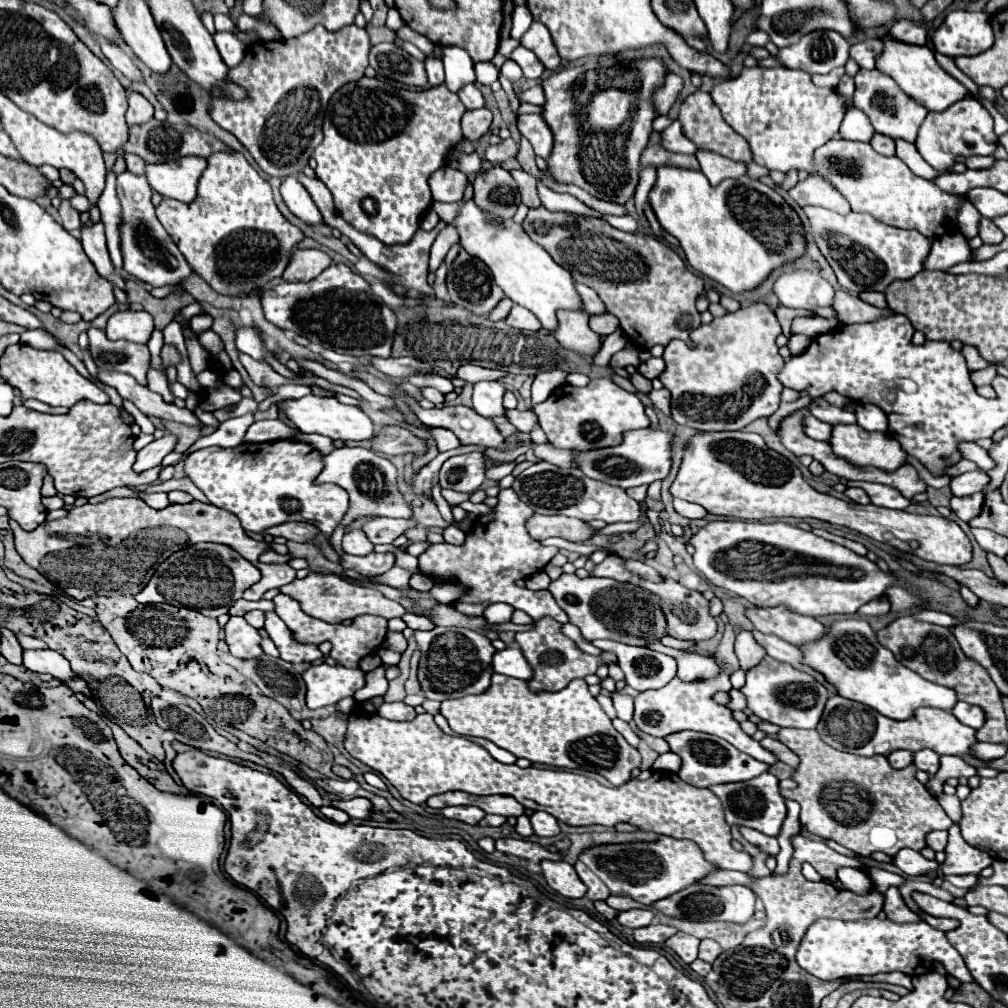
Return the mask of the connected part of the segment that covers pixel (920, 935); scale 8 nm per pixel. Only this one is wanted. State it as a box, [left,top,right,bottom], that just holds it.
[797,918,971,982]

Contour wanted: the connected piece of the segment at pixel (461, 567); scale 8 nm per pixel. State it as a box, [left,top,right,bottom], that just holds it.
[419,488,567,624]

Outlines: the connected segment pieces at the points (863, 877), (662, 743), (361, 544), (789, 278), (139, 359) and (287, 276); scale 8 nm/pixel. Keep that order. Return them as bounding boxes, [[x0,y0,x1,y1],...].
[[837,868,873,894],[631,722,670,754],[343,530,373,556],[773,270,835,310],[89,328,149,384],[281,250,331,282]]

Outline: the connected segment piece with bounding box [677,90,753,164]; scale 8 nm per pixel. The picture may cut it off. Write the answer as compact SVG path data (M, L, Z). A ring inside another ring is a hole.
M697 90L693 94L689 94L683 102L681 102L681 108L679 108L679 116L677 120L681 122L681 128L683 128L683 134L697 146L697 150L709 150L709 152L717 152L725 158L731 158L731 160L737 160L737 162L753 162L753 156L751 156L751 148L747 144L747 140L743 140L743 136L739 136L733 128L729 128L729 124L725 124L717 104L711 100L711 94L709 92L703 92L703 90Z

